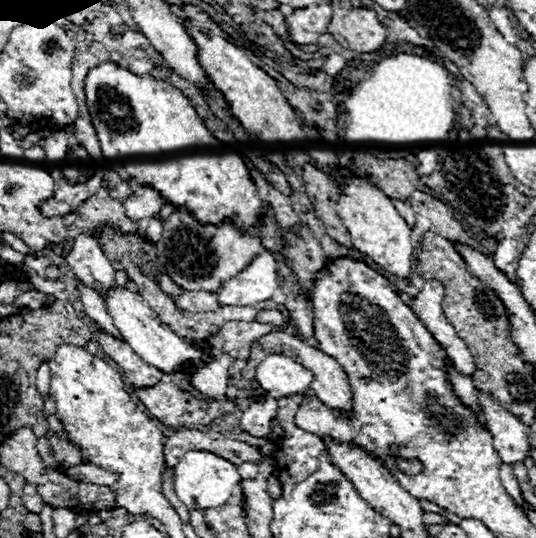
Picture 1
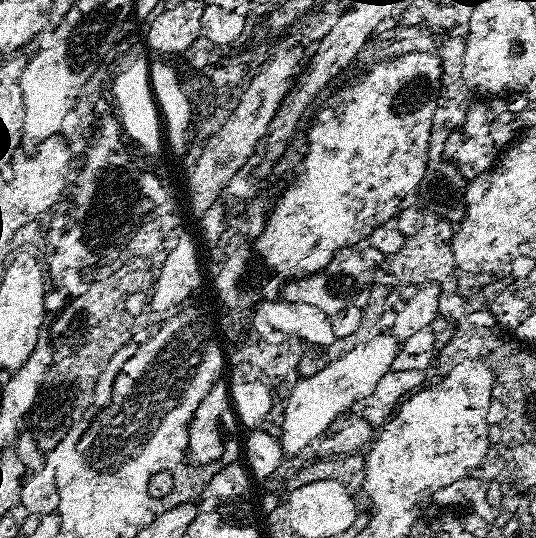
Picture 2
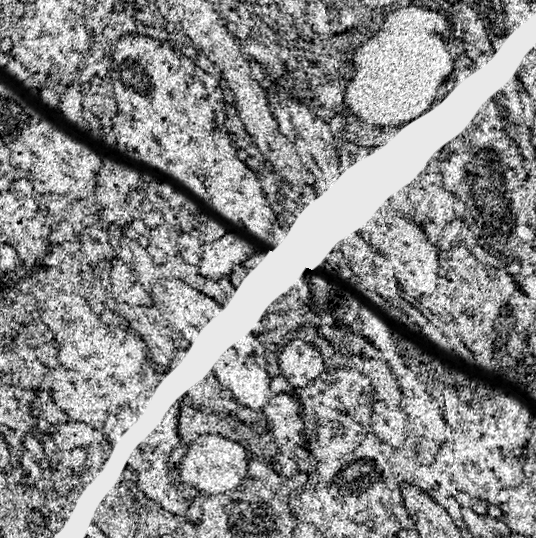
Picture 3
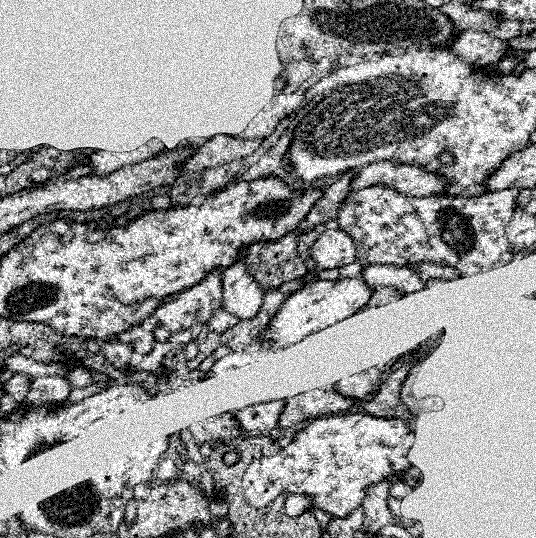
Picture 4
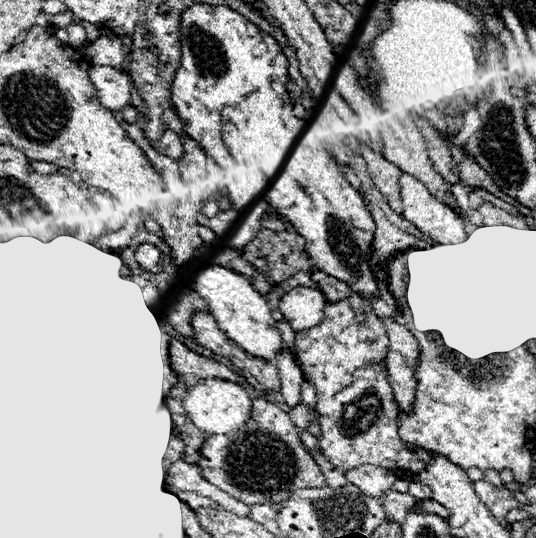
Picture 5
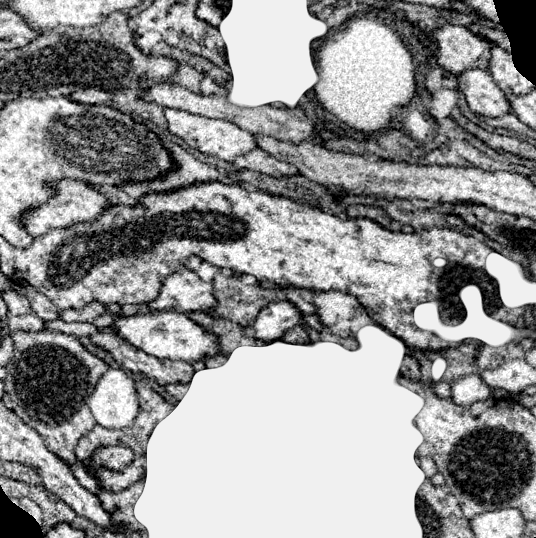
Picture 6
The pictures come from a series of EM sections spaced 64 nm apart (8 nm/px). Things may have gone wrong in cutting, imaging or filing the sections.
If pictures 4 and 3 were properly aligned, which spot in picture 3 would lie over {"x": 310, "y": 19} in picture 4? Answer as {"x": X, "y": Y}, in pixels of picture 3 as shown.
{"x": 500, "y": 314}

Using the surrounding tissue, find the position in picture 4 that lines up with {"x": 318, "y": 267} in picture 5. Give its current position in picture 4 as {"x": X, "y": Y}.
{"x": 299, "y": 231}

